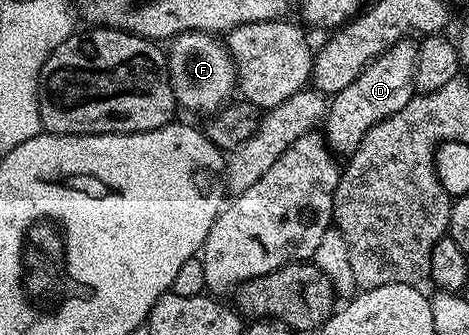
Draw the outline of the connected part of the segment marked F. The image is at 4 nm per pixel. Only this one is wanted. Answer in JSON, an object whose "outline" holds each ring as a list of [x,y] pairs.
{"outline":[[[182,32],[173,37],[167,53],[167,68],[173,82],[175,101],[190,110],[213,114],[221,111],[233,99],[237,75],[230,53],[211,33]]]}

